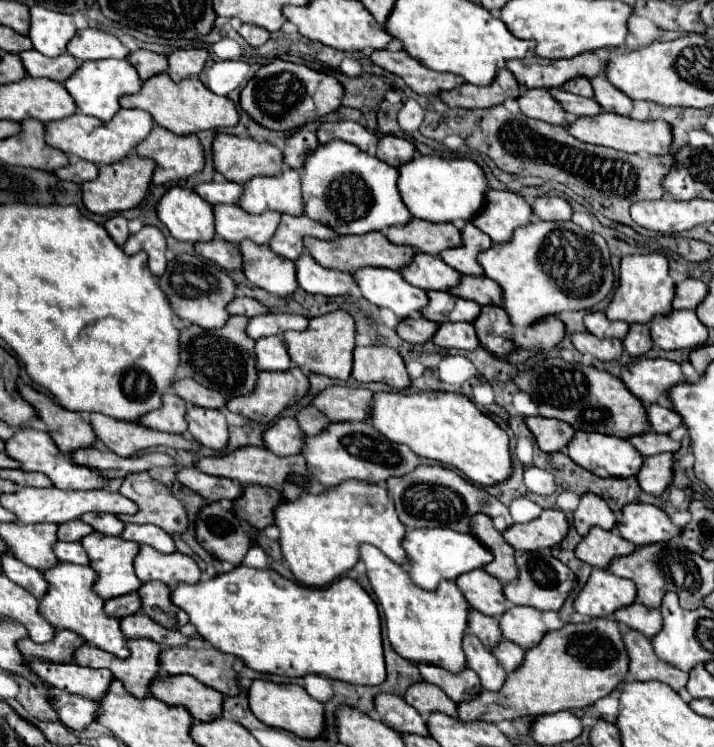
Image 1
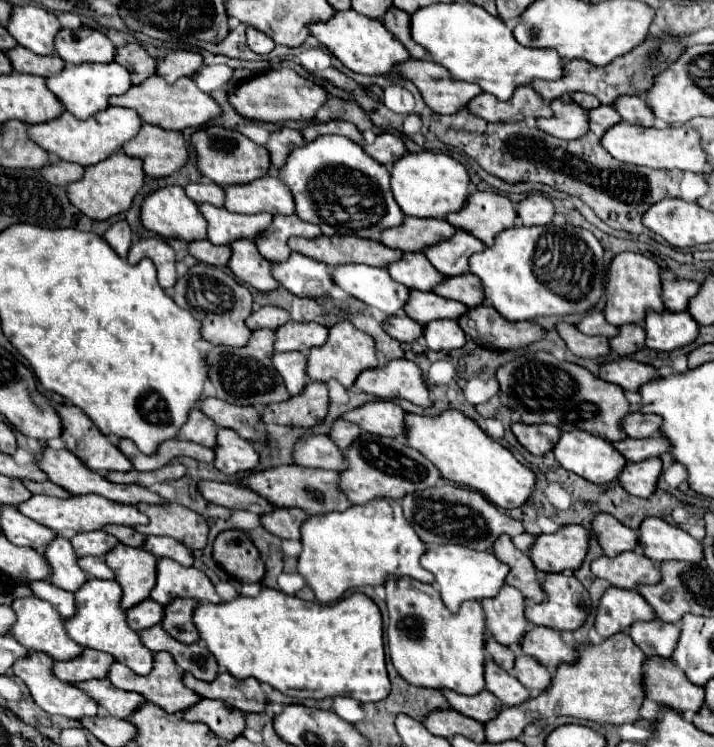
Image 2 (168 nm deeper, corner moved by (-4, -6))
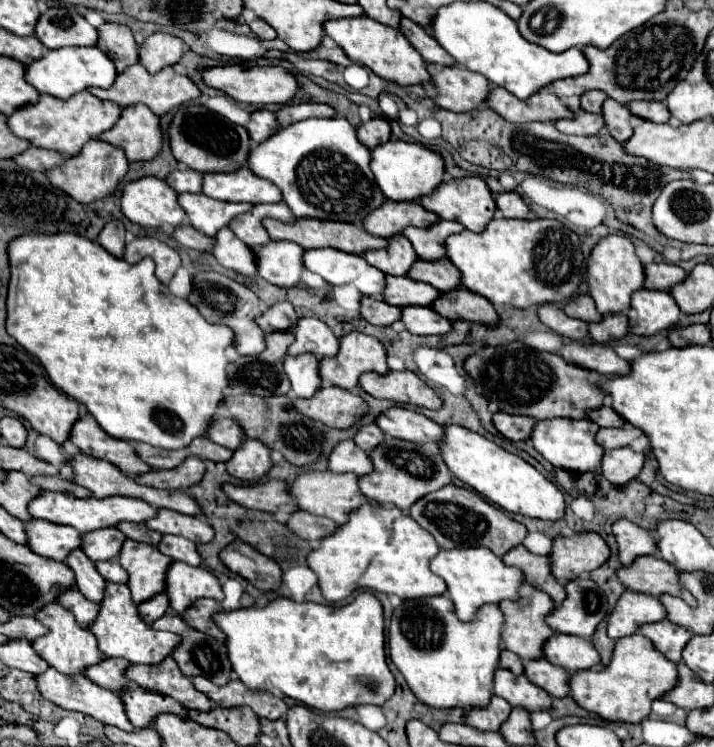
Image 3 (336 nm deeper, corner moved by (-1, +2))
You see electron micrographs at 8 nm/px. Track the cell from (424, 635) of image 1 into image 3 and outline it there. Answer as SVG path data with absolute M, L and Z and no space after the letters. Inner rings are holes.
M444 595L424 597L424 599L404 599L392 613L390 629L388 629L388 651L392 663L404 675L412 693L430 707L448 709L448 707L482 707L492 697L492 675L498 667L500 653L500 629L504 623L504 615L498 605L488 603L476 611L476 619L472 623L464 623L454 615L452 601Z

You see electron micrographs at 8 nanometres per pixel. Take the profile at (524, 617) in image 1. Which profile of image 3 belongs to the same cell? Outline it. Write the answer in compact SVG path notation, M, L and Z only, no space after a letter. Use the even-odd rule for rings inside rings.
M554 633L548 639L548 643L544 643L544 657L552 665L562 667L570 673L580 669L590 669L600 663L598 651L588 639L564 633Z

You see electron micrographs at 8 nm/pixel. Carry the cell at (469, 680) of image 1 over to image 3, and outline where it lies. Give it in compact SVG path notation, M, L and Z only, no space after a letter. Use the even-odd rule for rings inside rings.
M494 695L488 707L472 707L472 711L466 711L466 723L480 731L498 731L500 725L508 719L510 709L512 707L504 699Z

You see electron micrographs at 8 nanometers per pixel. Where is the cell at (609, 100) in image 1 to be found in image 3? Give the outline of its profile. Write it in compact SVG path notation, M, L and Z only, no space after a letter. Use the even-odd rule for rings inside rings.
M632 101L628 103L628 109L632 111L632 115L652 123L666 123L670 119L666 105L660 101Z

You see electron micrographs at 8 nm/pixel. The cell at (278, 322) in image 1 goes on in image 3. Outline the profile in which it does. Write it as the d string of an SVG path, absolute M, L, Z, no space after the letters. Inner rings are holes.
M312 317L298 319L296 327L292 327L294 343L288 347L290 355L314 353L316 357L332 357L338 351L338 339L330 331L330 327Z

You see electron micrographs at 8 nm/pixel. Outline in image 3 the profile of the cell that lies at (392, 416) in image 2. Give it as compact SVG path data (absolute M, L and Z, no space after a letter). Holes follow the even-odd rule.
M390 407L376 417L376 425L392 437L404 441L436 443L442 437L442 427L418 411L406 407Z

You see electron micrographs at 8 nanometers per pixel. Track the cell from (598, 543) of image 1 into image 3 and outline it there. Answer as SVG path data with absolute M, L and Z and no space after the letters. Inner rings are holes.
M642 555L632 561L628 567L616 569L620 583L632 591L646 595L678 595L682 585L678 583L678 571L656 555Z

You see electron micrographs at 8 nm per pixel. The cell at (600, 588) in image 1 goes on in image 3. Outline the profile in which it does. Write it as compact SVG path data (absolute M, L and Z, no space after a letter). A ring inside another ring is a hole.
M626 589L608 617L608 637L612 639L628 637L642 623L656 623L662 621L664 617L666 609L656 597Z

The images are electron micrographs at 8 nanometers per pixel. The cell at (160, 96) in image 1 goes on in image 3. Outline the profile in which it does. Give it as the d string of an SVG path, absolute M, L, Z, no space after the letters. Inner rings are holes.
M136 63L136 67L128 67L124 73L120 73L116 77L116 83L110 89L100 89L100 87L90 87L88 89L92 95L96 95L98 99L108 99L118 103L120 107L132 107L138 103L144 103L146 107L152 109L152 113L156 115L166 115L170 109L180 107L196 97L200 97L200 89L184 75L178 75L172 67L164 67L164 71L150 75L140 63Z

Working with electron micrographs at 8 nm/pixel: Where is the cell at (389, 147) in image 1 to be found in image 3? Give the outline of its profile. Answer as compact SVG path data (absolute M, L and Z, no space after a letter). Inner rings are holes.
M370 119L362 123L356 131L358 131L360 143L364 143L368 149L374 149L380 143L390 141L390 125L386 119Z

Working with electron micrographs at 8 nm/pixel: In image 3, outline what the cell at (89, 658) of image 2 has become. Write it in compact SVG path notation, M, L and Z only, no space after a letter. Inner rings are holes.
M106 657L106 659L102 659L102 663L96 663L96 667L88 667L88 671L84 671L84 675L92 683L118 693L128 685L128 681L124 679L124 669L128 665L130 663L126 659L108 659Z

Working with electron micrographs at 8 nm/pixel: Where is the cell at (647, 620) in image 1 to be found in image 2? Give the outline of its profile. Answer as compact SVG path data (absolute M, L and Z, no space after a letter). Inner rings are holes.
M653 619L651 623L633 623L629 635L635 641L635 645L643 649L645 655L669 659L677 647L681 627L663 623L661 619Z

